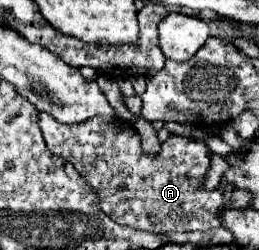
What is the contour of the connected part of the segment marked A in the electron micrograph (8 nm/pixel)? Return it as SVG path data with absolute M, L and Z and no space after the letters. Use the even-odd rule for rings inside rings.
M39 113L39 127L43 131L43 139L51 153L69 161L81 177L99 193L101 209L119 225L127 225L139 231L151 233L169 233L169 231L207 231L221 227L221 211L227 207L233 185L223 185L213 191L205 191L201 181L211 163L211 149L205 139L189 139L181 135L171 135L163 143L163 151L159 155L145 155L141 151L139 133L117 117L91 117L89 121L77 125L61 125L49 113Z

